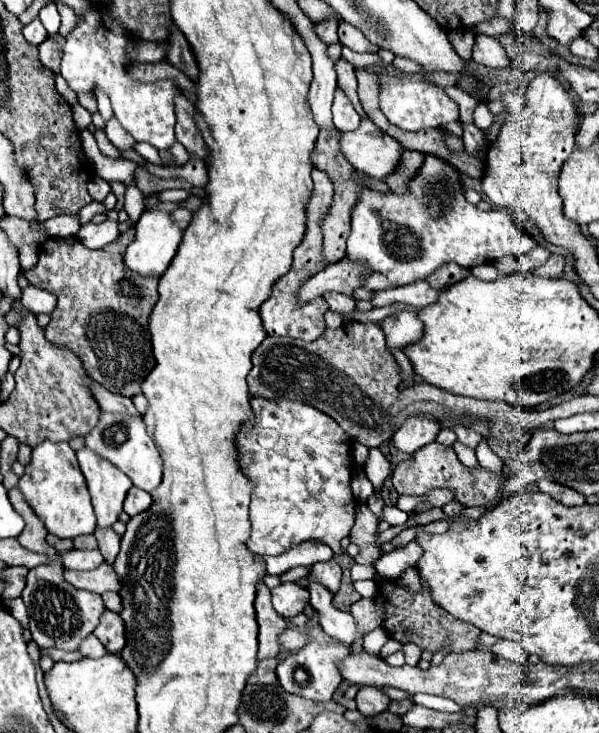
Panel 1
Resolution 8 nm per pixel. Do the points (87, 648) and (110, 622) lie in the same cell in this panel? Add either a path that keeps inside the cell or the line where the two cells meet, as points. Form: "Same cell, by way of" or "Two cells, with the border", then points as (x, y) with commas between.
Two cells, with the border (93, 633), (99, 639), (99, 642), (101, 642), (101, 644), (105, 647), (105, 650), (107, 650), (108, 653)

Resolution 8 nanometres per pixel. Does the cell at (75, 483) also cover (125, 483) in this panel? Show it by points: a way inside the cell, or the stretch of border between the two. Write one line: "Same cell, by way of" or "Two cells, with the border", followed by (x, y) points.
Two cells, with the border (76, 452), (76, 457), (82, 475), (85, 477), (86, 480), (86, 487), (89, 487), (90, 499), (92, 500), (95, 516), (97, 517), (98, 527)

